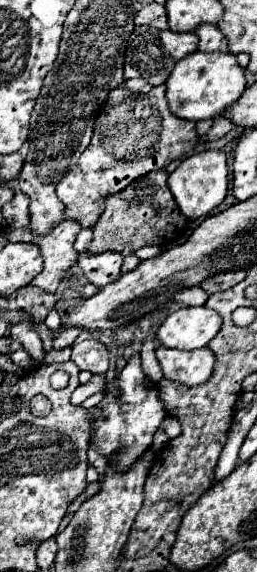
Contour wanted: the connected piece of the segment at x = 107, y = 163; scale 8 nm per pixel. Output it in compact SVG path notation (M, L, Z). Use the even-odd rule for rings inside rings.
M120 86L110 92L94 124L90 146L82 152L76 166L56 186L58 198L66 204L66 218L74 218L82 228L94 226L102 214L102 198L126 188L132 180L164 168L176 158L188 156L198 144L194 122L178 120L166 102L164 86L148 94L136 94Z

